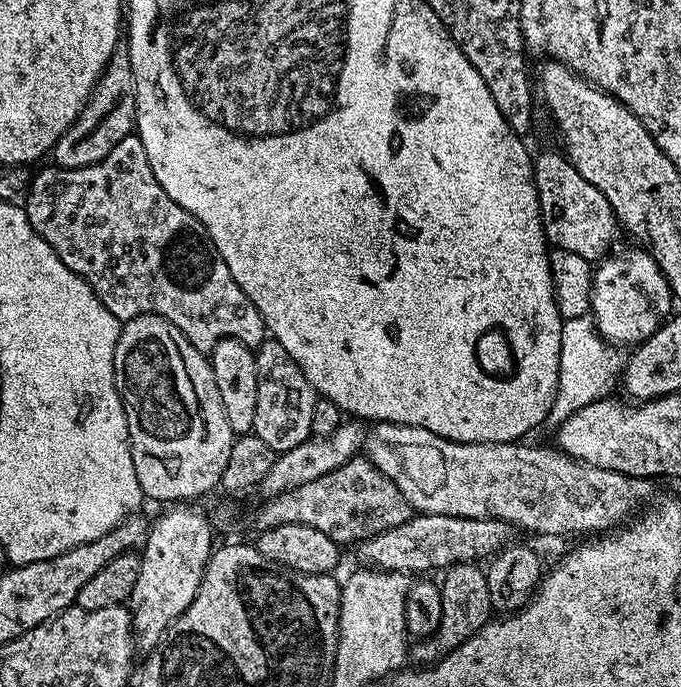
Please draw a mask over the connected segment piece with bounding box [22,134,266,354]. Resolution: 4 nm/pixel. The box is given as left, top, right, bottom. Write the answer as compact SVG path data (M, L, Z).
M133 134L122 138L122 142L118 142L118 146L114 146L114 150L110 150L110 154L106 154L106 158L102 158L102 162L97 164L91 164L85 168L49 166L49 168L42 169L33 178L32 185L28 188L28 197L22 200L22 207L25 214L28 215L32 229L51 246L54 254L58 254L58 258L62 258L62 262L66 262L66 266L70 270L74 270L74 274L78 274L92 287L94 294L102 302L102 306L106 306L106 310L110 310L110 314L114 314L114 318L123 322L132 319L134 314L160 316L163 320L169 320L178 330L182 330L182 334L190 342L190 346L194 346L199 352L205 354L211 353L212 348L218 346L218 342L223 340L237 340L253 350L259 348L265 340L266 329L262 314L258 314L254 302L250 302L250 298L246 298L242 286L238 286L238 282L234 282L234 278L230 274L230 266L226 266L226 262L222 262L222 254L218 254L206 226L202 222L198 222L198 218L194 218L194 214L190 214L190 210L182 210L182 206L178 206L178 202L174 202L174 198L170 198L170 194L166 194L166 190L162 190L158 178L154 178L154 170L150 166L146 146L142 146L139 136Z

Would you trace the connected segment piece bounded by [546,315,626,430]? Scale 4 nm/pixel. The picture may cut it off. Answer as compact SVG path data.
M591 315L570 318L562 326L562 342L560 343L560 377L556 387L556 397L548 411L546 421L549 429L560 427L570 414L582 410L582 406L590 406L596 400L605 399L608 390L615 380L623 373L625 359L615 345L609 344L599 332L596 331L596 322Z

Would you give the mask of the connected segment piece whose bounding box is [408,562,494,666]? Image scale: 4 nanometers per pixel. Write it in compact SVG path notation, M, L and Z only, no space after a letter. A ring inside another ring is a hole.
M471 562L469 564L453 564L451 568L443 573L444 580L440 584L440 593L442 594L442 622L438 622L438 630L421 640L413 639L408 645L408 660L416 666L431 666L444 659L446 654L450 654L462 642L466 642L478 630L482 630L488 625L489 620L493 619L494 609L490 602L490 586L485 569L479 563Z

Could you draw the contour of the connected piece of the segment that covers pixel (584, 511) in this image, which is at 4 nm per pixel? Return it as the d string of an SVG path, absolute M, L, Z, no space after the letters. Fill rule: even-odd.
M376 422L367 429L362 452L372 465L390 478L390 482L394 482L394 486L398 486L398 490L402 490L406 502L410 502L417 513L505 520L516 525L517 529L524 531L525 528L540 536L576 536L579 532L604 534L623 525L653 499L651 479L602 470L567 456L555 447L539 448L528 443L463 444L430 434L430 430L422 430L418 426Z

